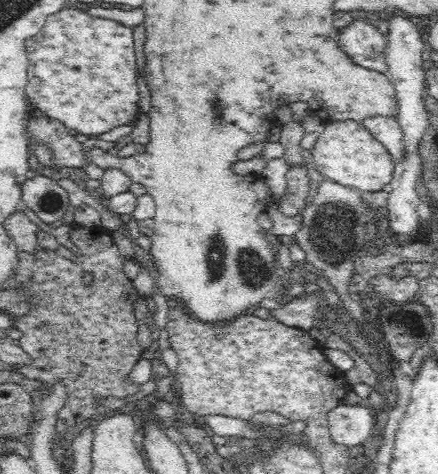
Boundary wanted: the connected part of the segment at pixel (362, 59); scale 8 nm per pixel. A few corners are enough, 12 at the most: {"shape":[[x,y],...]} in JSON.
{"shape":[[366,19],[340,30],[354,64],[386,73],[387,37]]}

